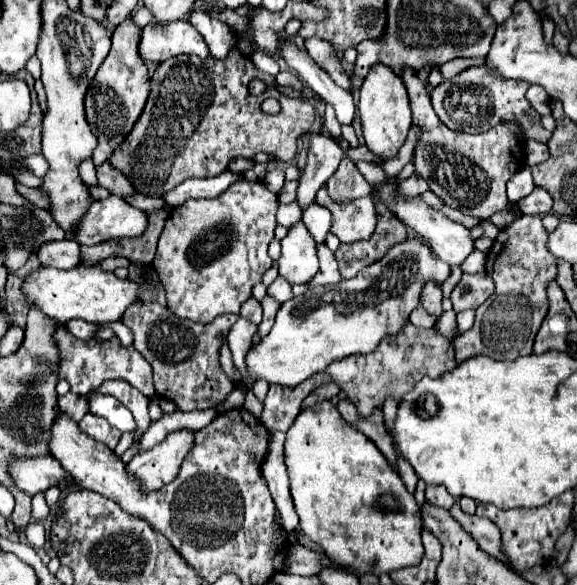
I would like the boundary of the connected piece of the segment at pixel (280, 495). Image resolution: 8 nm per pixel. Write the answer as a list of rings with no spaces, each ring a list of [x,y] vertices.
[[[271,432],[269,438],[269,450],[263,462],[263,478],[269,484],[271,496],[275,500],[277,510],[281,512],[283,518],[283,526],[289,532],[297,530],[297,514],[293,510],[293,500],[291,500],[291,492],[289,492],[289,474],[287,474],[287,466],[285,466],[285,452],[283,452],[283,444],[285,444],[285,434],[283,432]]]

